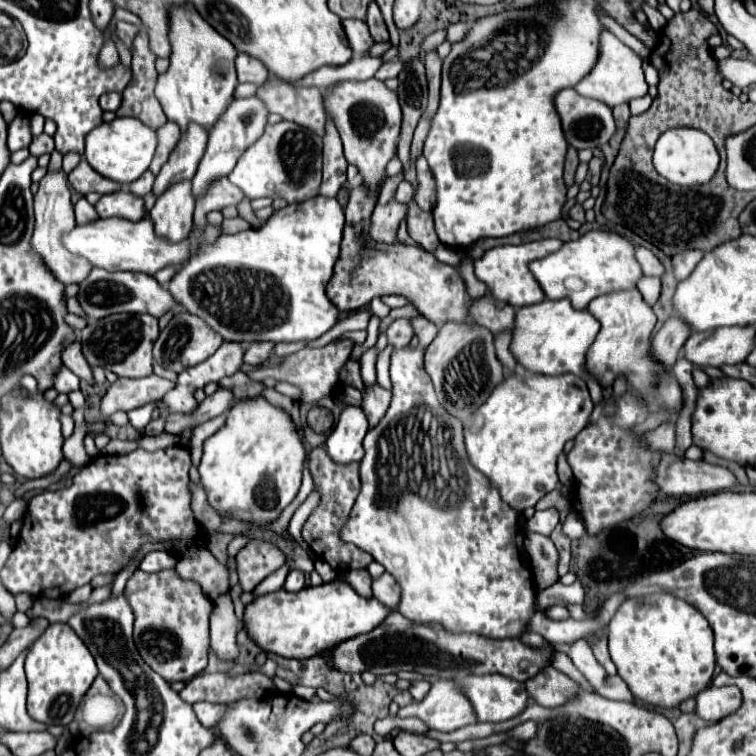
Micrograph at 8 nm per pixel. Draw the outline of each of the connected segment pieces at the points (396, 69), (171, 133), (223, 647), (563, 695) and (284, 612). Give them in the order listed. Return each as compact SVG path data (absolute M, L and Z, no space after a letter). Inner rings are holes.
M389 61L389 63L385 63L385 65L375 73L375 77L377 77L377 79L381 79L381 81L385 81L385 79L389 79L389 77L397 77L397 75L401 73L401 69L403 69L403 65L401 65L401 63Z
M167 119L165 123L163 123L163 127L159 127L157 129L157 137L159 137L159 143L157 143L157 151L155 151L155 157L153 157L153 161L151 161L151 171L157 175L159 173L159 169L163 167L163 163L167 161L167 157L169 157L169 153L173 151L173 147L177 145L177 141L179 141L179 127L177 127L177 123L173 123L171 119Z
M229 593L219 595L213 601L213 613L210 616L210 646L223 661L233 663L237 659L237 643L235 633L239 629L239 621L233 611L233 601Z
M547 667L543 673L527 679L525 685L537 705L551 709L567 703L571 697L575 697L575 693L579 693L579 685L553 667Z
M337 579L319 587L305 587L297 593L279 589L253 599L243 611L243 629L267 653L307 659L327 651L327 647L335 647L343 639L371 631L389 613L375 597L363 599L345 581Z

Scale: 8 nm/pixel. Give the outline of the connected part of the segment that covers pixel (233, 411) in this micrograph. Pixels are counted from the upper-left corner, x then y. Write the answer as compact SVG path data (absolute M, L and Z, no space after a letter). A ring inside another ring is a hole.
M259 395L235 401L235 405L227 413L225 425L217 433L205 439L199 475L207 491L207 499L217 513L225 513L233 519L243 519L243 521L269 523L277 519L279 513L295 499L301 487L303 465L305 465L305 447L301 443L301 435L297 431L295 421L287 411L271 405L265 397Z

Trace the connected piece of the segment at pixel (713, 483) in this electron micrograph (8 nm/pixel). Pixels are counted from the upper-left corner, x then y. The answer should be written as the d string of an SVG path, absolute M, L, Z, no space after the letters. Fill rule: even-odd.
M663 453L653 469L659 491L675 497L699 497L727 491L737 485L735 475L725 467L709 465L705 461L691 461L675 453Z

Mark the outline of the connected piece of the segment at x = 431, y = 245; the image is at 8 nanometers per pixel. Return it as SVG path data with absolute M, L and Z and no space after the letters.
M409 201L409 215L407 215L407 229L409 235L413 237L413 241L417 245L421 245L423 249L427 249L429 253L433 253L441 243L439 237L433 229L433 215L421 211L415 201Z

